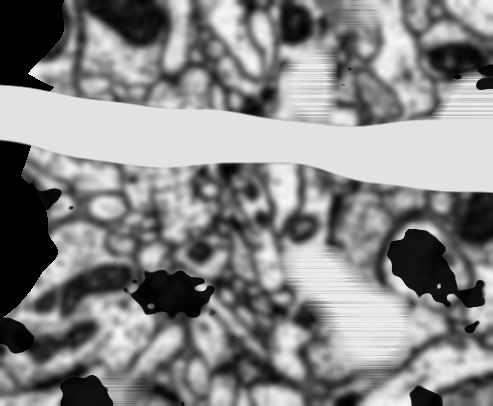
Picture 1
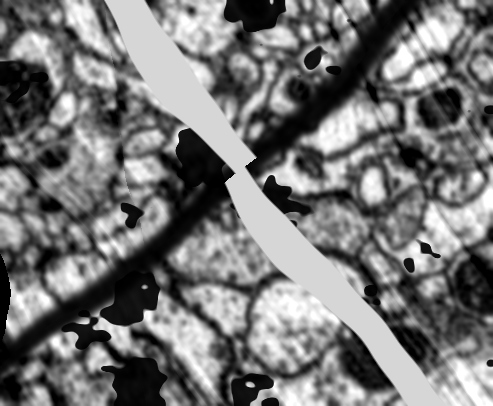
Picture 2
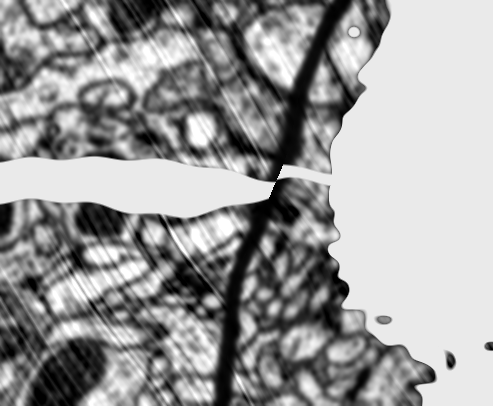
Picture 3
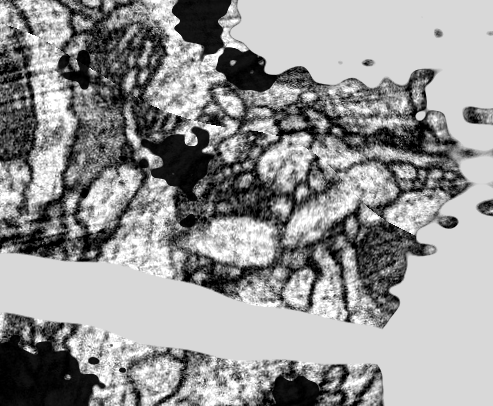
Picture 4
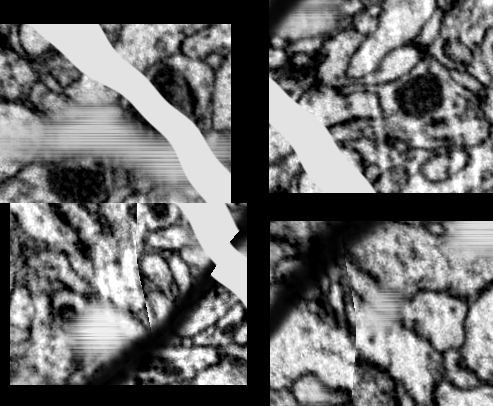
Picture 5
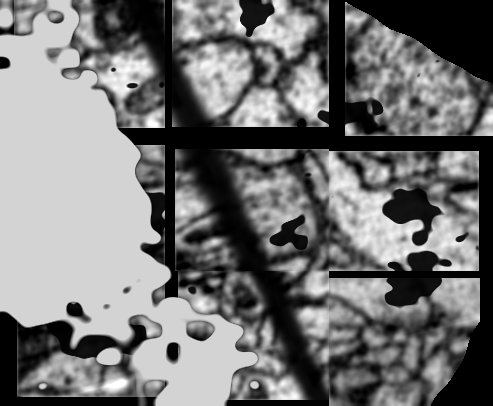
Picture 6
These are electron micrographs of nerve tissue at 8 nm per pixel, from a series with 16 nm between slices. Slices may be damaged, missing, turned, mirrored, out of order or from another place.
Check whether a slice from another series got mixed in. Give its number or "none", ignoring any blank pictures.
4

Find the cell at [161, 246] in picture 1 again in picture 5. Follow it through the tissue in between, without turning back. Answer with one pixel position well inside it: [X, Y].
[178, 237]

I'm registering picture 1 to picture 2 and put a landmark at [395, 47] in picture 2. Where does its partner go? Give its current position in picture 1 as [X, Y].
[233, 59]

